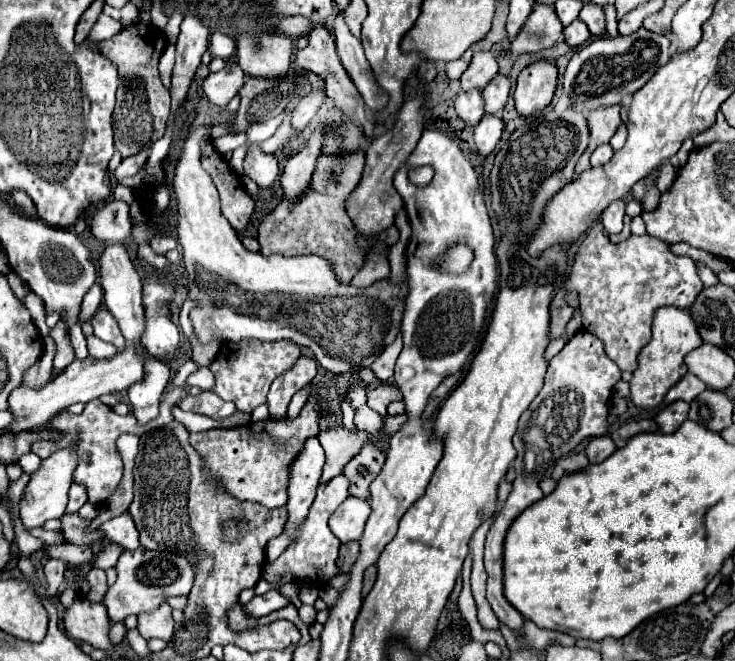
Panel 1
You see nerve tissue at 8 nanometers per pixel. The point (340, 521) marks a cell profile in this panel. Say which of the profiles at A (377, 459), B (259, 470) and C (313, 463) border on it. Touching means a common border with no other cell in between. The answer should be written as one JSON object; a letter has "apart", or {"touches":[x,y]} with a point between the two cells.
{"A":{"touches":[358,497]},"B":"apart","C":"apart"}

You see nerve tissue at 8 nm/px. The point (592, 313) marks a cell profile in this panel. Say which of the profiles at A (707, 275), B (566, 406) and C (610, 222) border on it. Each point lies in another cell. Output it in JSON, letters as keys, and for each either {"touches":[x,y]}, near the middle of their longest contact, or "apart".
{"A":{"touches":[698,275]},"B":{"touches":[604,348]},"C":{"touches":[603,227]}}

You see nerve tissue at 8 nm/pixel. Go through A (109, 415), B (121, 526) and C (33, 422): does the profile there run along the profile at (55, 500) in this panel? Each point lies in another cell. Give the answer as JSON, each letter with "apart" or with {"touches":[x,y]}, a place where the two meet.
{"A":{"touches":[76,460]},"B":"apart","C":"apart"}

